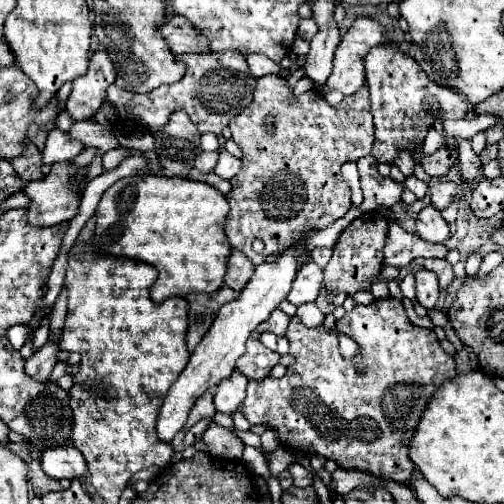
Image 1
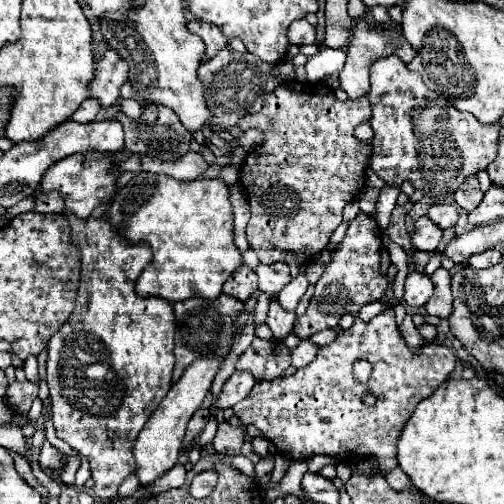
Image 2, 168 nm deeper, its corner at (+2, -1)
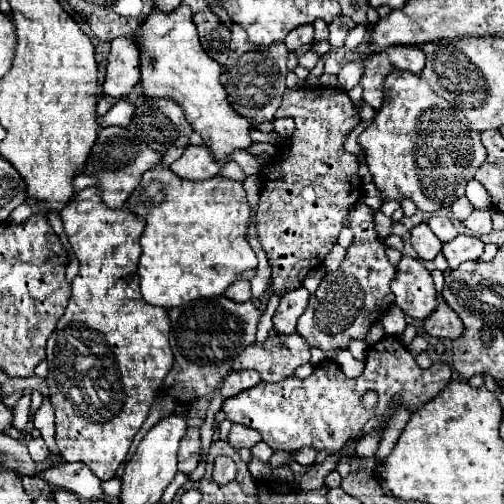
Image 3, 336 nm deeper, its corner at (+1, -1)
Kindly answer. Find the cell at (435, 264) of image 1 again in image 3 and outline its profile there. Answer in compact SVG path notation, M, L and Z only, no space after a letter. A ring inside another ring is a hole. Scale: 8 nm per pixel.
M438 296L438 308L434 316L430 316L430 320L424 320L424 330L426 334L436 336L436 338L456 340L462 336L464 326L458 314L454 314L454 310L450 310L450 306L442 300L442 296Z

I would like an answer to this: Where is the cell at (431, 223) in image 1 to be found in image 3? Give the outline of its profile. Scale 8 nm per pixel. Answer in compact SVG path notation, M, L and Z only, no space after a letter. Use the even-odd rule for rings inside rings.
M418 224L410 232L410 242L414 250L418 252L418 258L422 260L434 260L440 254L442 242L434 236L434 232L428 228L428 224Z

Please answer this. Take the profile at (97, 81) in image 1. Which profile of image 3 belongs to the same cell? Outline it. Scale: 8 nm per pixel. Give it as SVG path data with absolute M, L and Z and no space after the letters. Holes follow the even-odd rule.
M134 36L112 40L108 56L104 94L112 98L124 98L140 82L140 48Z

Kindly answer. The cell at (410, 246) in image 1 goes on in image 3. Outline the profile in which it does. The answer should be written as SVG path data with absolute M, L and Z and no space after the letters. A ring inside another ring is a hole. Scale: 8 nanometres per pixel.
M458 234L452 242L446 242L442 246L442 254L448 262L448 270L458 268L462 262L478 260L482 252L484 252L484 242L474 236L464 236L464 234Z

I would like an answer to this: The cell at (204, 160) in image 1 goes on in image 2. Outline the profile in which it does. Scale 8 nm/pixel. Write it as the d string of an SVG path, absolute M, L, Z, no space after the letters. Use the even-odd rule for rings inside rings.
M187 152L185 156L181 156L179 160L173 160L173 162L163 162L163 160L157 160L157 158L141 156L141 168L145 172L167 174L171 178L189 182L189 180L197 180L209 168L209 164L203 160L201 154Z

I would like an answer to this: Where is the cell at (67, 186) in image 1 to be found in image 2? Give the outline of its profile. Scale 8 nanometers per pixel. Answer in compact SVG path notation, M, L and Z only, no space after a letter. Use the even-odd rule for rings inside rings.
M103 152L97 154L73 154L67 156L55 164L51 164L39 184L41 194L49 194L49 192L59 192L59 196L65 202L65 214L75 214L77 218L87 218L91 214L91 210L109 200L115 192L115 182L119 174L109 174L109 166L115 160L109 160Z

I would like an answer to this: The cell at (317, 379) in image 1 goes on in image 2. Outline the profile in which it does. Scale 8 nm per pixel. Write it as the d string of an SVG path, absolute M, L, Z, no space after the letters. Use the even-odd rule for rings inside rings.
M387 308L369 322L355 318L349 330L337 332L337 338L331 344L319 346L315 360L305 368L299 368L295 374L279 376L277 380L271 382L255 382L249 396L233 406L233 412L245 426L253 424L267 440L273 442L277 452L287 460L309 460L315 454L325 454L353 468L361 460L375 458L381 474L385 476L387 472L399 466L395 442L401 424L405 424L405 418L413 414L413 408L423 398L431 396L433 390L449 378L449 374L455 368L455 362L457 358L453 348L441 344L425 344L419 350L409 348L395 324L393 308ZM359 358L369 360L373 366L371 378L365 384L357 382L351 372L351 364ZM367 392L371 392L377 398L373 406L367 406L363 402Z

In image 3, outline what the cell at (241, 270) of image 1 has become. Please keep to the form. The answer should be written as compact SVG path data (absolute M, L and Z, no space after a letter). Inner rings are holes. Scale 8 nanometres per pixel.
M238 280L234 282L228 290L226 290L226 296L234 302L248 302L252 300L252 292L250 292L250 282L248 280Z

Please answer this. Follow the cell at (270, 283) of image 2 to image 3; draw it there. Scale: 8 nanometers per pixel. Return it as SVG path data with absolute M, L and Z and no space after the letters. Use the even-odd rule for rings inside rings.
M150 168L138 188L130 194L126 206L144 218L146 226L140 236L142 256L138 264L140 290L148 304L162 308L176 308L192 300L222 296L226 288L236 280L252 280L256 274L258 258L246 240L246 226L250 218L250 206L240 182L224 176L214 176L204 182L190 182L176 176L170 168Z

